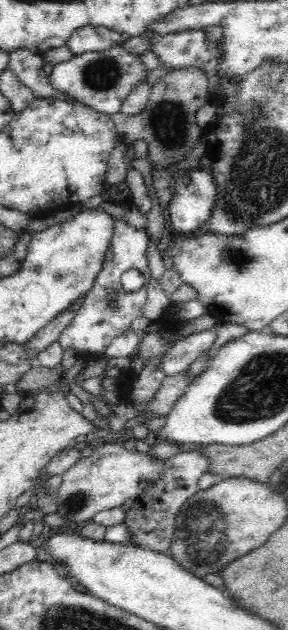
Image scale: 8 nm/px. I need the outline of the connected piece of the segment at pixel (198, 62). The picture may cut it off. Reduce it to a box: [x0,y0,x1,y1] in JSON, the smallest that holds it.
[144,30,221,93]

